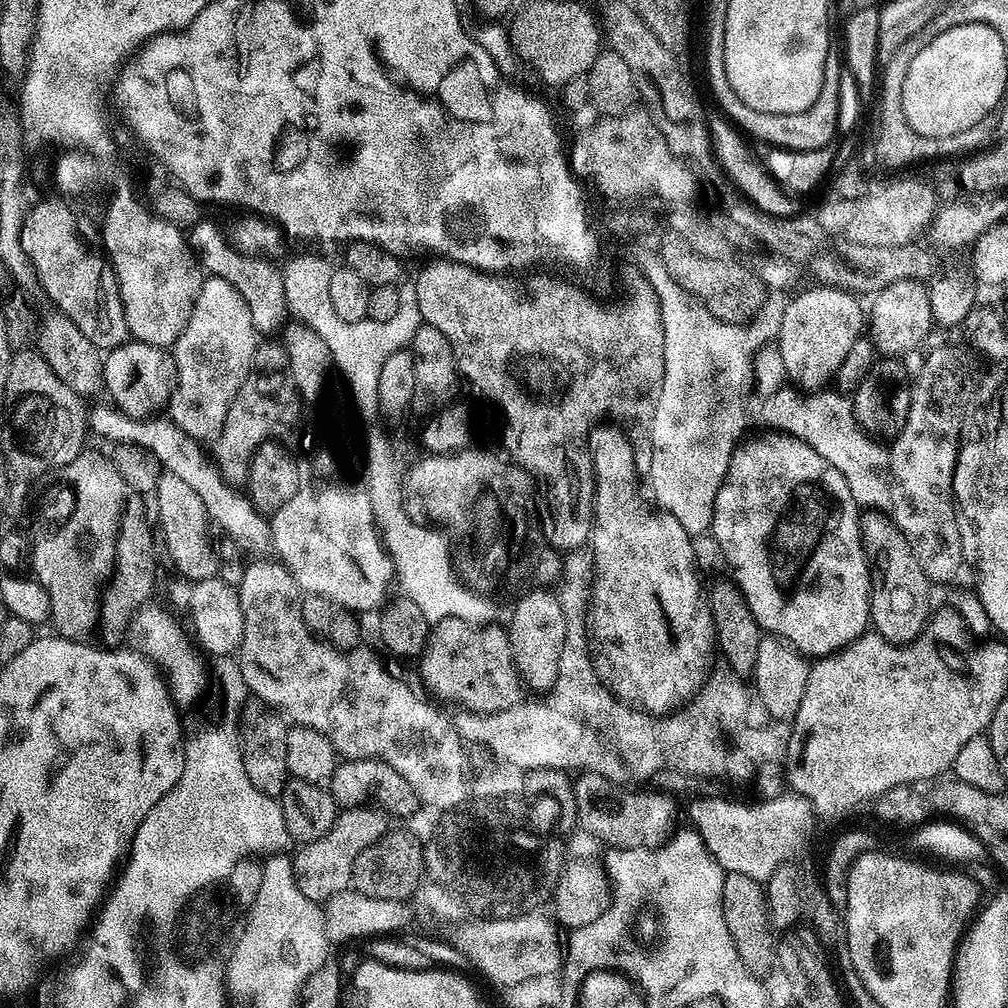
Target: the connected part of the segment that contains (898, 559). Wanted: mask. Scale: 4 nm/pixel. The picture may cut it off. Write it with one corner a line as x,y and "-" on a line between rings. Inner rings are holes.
861,511
860,537
872,574
872,605
868,611
871,627
892,644
908,644
924,629
930,619
930,581
916,561
914,550
910,548
906,535
902,534
902,530
887,511

